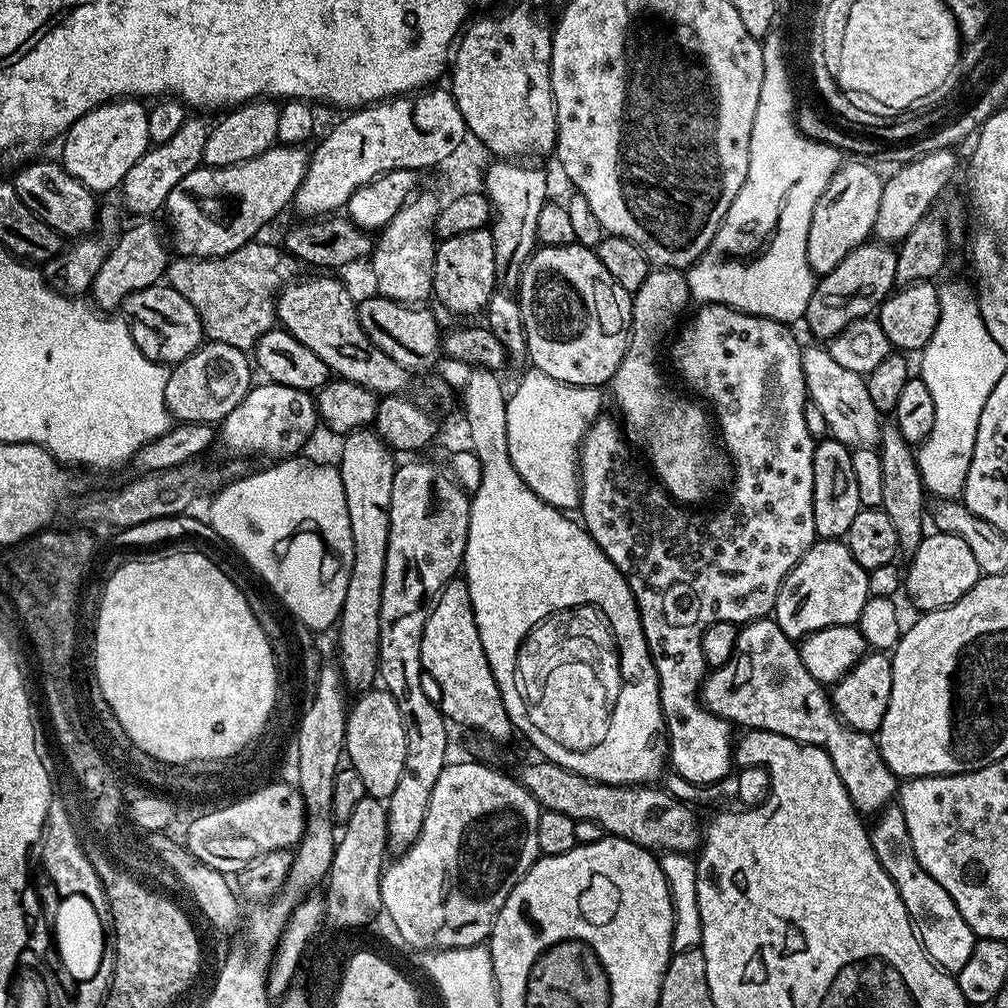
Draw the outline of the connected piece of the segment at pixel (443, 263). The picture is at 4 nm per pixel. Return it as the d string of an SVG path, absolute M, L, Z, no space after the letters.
M487 227L475 228L437 243L436 261L432 267L432 290L435 299L440 299L450 311L460 316L483 313L497 288L494 238Z

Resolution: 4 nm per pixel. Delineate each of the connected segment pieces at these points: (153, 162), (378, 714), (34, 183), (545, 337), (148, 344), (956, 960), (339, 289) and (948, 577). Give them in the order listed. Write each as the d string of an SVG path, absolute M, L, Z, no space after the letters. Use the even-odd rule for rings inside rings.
M185 119L182 130L178 130L178 134L170 138L170 142L149 147L148 152L142 154L142 158L138 158L134 166L130 166L118 192L119 195L124 195L125 206L136 215L136 218L155 217L157 215L155 212L159 208L161 211L167 205L170 190L174 190L174 186L178 186L178 182L186 178L186 174L201 167L209 127L209 121Z
M368 690L349 707L346 722L346 742L344 751L347 763L352 763L363 791L375 800L387 801L402 778L406 766L406 730L402 714L398 714L398 702L383 690Z
M39 160L32 162L37 162L37 164L29 163L24 166L29 166L29 168L22 169L17 176L14 176L18 198L22 198L22 202L26 202L26 206L30 210L34 210L34 214L38 214L38 218L42 218L42 222L46 222L46 226L50 226L55 232L59 232L61 237L87 237L91 233L88 231L91 228L95 229L98 224L97 197L89 188L82 186L82 182L75 180L64 169L63 163L51 164L48 160Z
M578 243L553 248L537 247L526 262L524 273L520 275L518 299L528 343L526 356L532 359L531 367L535 371L550 374L550 378L558 378L558 382L587 388L604 386L611 381L624 361L624 351L628 349L632 296L622 290L614 278L610 278L606 266L598 262L593 249L583 248Z
M167 282L146 286L146 290L130 294L123 302L122 312L130 321L138 350L142 350L148 360L174 366L190 358L190 354L194 354L194 350L205 343L204 327L198 318L198 310L194 310L194 306L190 306L190 302L186 302L186 298L182 298L182 294L178 294L178 290L174 290Z
M900 807L883 809L875 820L876 825L870 828L872 849L890 882L894 882L921 944L939 968L953 974L960 972L962 966L966 966L978 937L970 930L966 918L962 918L958 906L954 906L954 898L950 898L950 894L946 894L946 890L922 870L922 862L918 862L918 854L914 854L914 842L910 842L910 830L906 830L906 818Z
M320 274L317 280L304 280L301 284L289 283L280 289L276 298L276 319L279 327L289 332L302 346L310 346L322 362L326 362L329 373L335 374L339 379L358 382L358 386L366 386L366 390L375 392L377 396L394 396L405 391L410 372L400 366L392 357L388 357L362 330L362 326L356 323L357 301L352 300L348 288L340 280L335 280L335 275Z
M933 531L925 535L924 541L907 563L908 568L906 564L906 571L902 576L902 588L905 593L908 591L909 602L920 614L942 610L958 602L958 598L962 598L962 594L970 590L970 586L977 584L982 575L978 562L974 562L970 546L966 546L962 538L949 532Z

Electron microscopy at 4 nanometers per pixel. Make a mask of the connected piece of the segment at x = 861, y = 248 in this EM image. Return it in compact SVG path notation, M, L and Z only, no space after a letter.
M883 242L859 244L834 270L817 279L808 303L806 325L820 339L817 341L827 342L850 326L850 322L871 317L888 299L895 284L896 248Z

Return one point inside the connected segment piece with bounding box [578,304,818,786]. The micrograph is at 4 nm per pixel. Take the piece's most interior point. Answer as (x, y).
(687, 571)

